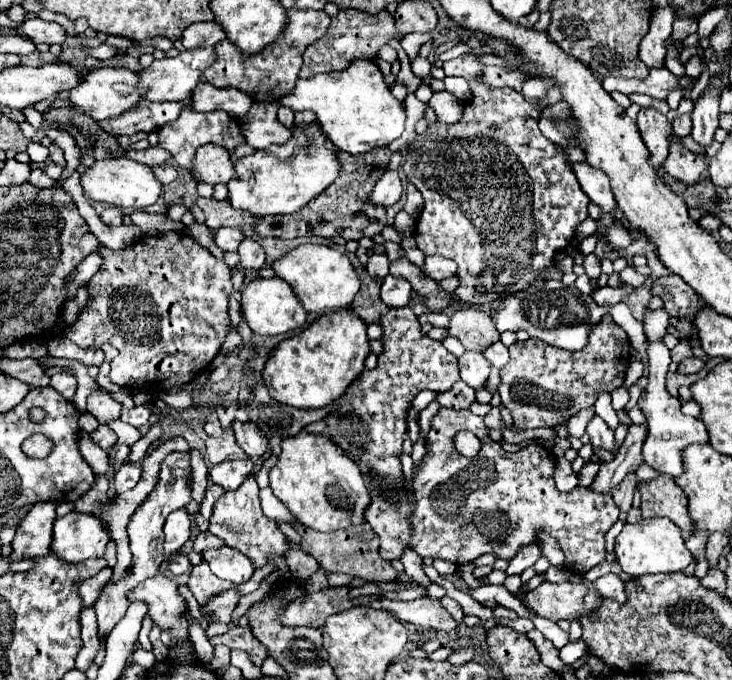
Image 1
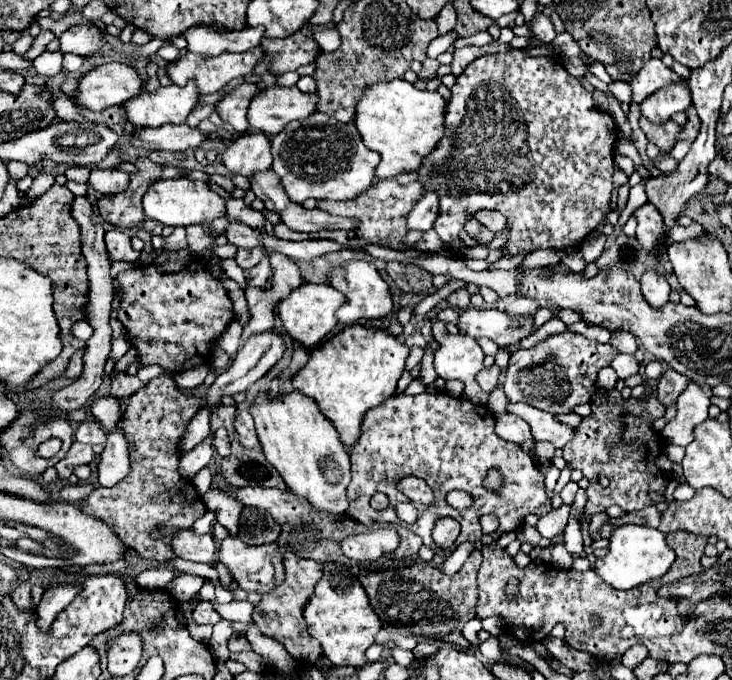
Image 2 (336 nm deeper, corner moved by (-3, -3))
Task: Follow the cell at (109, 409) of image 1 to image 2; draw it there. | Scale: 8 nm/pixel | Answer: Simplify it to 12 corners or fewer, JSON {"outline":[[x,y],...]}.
{"outline":[[120,431],[108,435],[98,483],[114,487],[130,473],[128,445]]}

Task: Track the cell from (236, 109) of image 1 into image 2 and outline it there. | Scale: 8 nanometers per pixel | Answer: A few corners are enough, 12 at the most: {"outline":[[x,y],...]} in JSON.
{"outline":[[270,87],[248,109],[254,131],[280,133],[316,113],[318,95]]}

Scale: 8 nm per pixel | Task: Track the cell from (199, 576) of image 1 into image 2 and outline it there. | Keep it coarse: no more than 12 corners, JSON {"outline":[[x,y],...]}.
{"outline":[[208,601],[194,609],[194,621],[214,625],[222,617]]}

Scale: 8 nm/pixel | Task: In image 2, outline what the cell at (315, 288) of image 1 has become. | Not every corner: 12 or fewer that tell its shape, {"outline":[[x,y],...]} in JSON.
{"outline":[[350,261],[330,283],[348,297],[342,325],[394,311],[388,283],[372,263]]}

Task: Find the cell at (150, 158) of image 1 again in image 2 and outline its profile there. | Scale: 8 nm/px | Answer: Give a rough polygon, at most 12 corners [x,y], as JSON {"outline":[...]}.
{"outline":[[92,169],[88,185],[100,195],[124,191],[130,175]]}

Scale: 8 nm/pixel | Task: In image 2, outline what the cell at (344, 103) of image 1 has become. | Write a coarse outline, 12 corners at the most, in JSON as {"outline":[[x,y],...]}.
{"outline":[[376,83],[356,127],[378,179],[416,173],[444,135],[446,99]]}

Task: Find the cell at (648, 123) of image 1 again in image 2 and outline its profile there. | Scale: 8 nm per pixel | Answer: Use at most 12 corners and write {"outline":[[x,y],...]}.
{"outline":[[686,81],[662,87],[640,109],[648,121],[662,123],[686,111]]}

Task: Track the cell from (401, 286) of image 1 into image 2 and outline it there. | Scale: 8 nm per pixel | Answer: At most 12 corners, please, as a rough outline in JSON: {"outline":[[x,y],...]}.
{"outline":[[430,191],[408,215],[410,229],[428,231],[438,219],[438,193]]}

